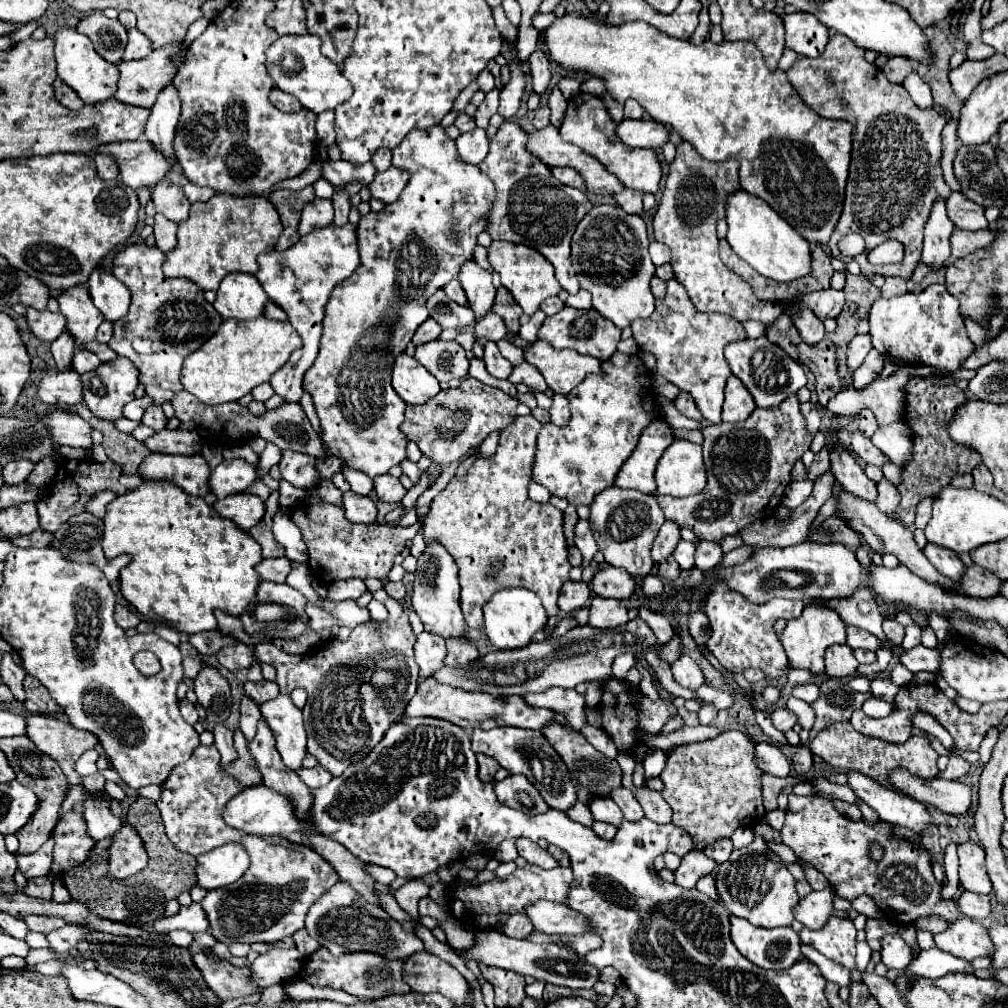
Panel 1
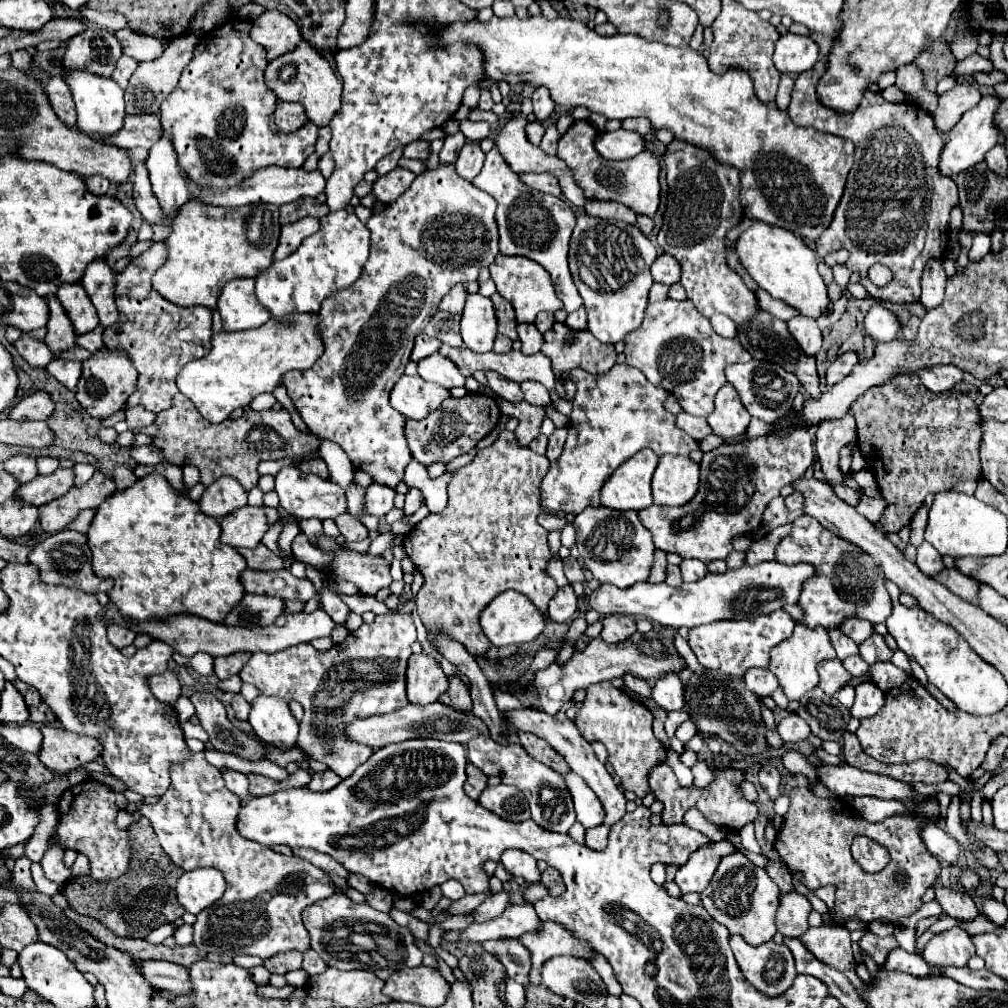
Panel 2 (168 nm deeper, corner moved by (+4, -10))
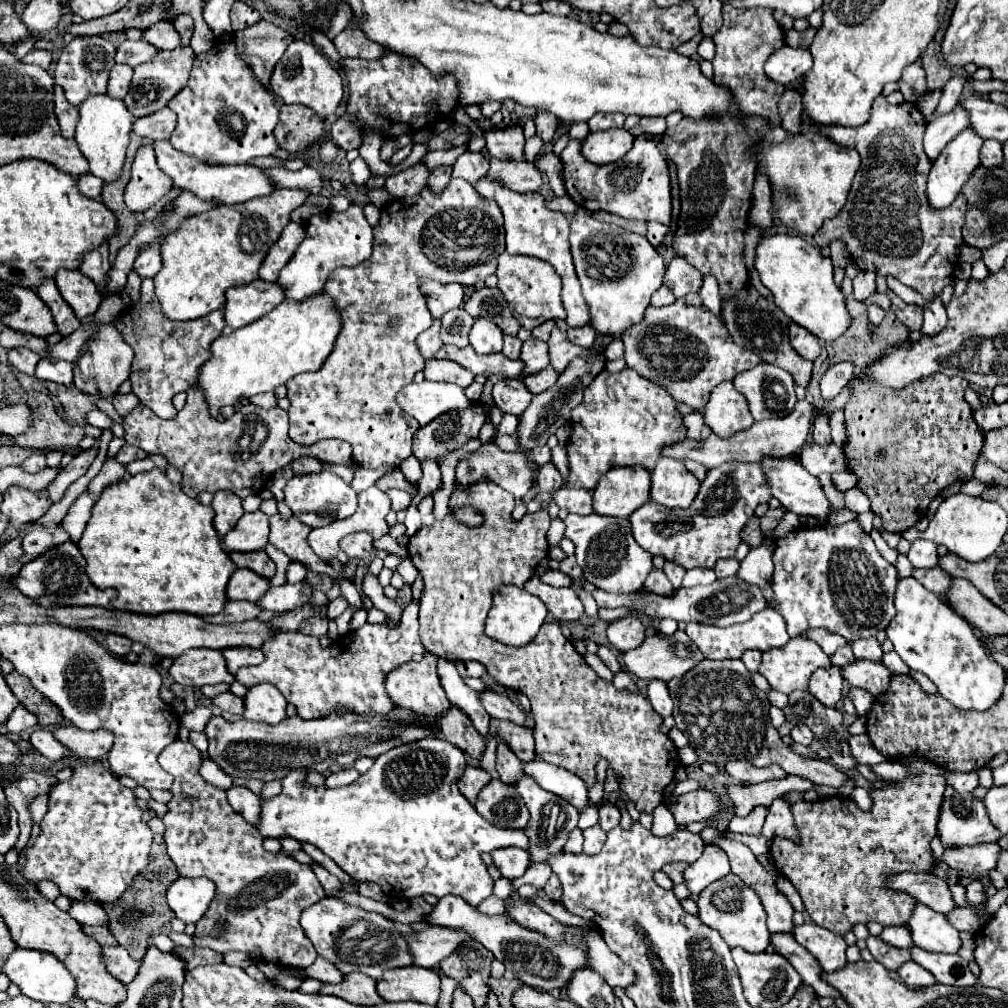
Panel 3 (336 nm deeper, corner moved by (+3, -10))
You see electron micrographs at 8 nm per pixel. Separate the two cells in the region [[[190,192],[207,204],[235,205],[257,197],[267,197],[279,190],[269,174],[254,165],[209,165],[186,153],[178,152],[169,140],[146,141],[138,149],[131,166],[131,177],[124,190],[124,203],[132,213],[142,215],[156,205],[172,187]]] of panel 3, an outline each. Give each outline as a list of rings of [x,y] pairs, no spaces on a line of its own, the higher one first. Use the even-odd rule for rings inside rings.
[[[169,140],[151,142],[156,156],[158,167],[166,176],[170,176],[173,186],[190,192],[199,200],[207,204],[235,205],[245,203],[257,197],[267,197],[279,190],[269,174],[260,167],[254,165],[209,165],[194,157],[186,156],[186,153],[178,152],[169,143]]]
[[[151,142],[138,149],[131,166],[131,177],[124,190],[124,203],[132,213],[142,215],[156,205],[173,187],[170,176],[158,167]]]

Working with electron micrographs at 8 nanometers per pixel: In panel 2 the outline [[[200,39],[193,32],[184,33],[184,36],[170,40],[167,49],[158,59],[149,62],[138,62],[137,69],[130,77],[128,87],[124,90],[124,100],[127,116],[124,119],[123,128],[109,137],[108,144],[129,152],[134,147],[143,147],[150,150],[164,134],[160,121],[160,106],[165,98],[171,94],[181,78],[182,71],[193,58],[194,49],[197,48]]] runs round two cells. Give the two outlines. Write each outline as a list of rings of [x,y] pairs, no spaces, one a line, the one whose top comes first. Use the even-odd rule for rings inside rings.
[[[193,32],[184,33],[184,36],[170,40],[167,49],[158,59],[149,62],[138,62],[137,69],[130,77],[128,87],[124,90],[124,100],[128,115],[160,114],[160,106],[165,98],[171,94],[181,78],[182,71],[193,58],[194,49],[200,39]]]
[[[160,114],[127,115],[123,128],[112,134],[107,143],[127,152],[134,147],[150,150],[162,134]]]

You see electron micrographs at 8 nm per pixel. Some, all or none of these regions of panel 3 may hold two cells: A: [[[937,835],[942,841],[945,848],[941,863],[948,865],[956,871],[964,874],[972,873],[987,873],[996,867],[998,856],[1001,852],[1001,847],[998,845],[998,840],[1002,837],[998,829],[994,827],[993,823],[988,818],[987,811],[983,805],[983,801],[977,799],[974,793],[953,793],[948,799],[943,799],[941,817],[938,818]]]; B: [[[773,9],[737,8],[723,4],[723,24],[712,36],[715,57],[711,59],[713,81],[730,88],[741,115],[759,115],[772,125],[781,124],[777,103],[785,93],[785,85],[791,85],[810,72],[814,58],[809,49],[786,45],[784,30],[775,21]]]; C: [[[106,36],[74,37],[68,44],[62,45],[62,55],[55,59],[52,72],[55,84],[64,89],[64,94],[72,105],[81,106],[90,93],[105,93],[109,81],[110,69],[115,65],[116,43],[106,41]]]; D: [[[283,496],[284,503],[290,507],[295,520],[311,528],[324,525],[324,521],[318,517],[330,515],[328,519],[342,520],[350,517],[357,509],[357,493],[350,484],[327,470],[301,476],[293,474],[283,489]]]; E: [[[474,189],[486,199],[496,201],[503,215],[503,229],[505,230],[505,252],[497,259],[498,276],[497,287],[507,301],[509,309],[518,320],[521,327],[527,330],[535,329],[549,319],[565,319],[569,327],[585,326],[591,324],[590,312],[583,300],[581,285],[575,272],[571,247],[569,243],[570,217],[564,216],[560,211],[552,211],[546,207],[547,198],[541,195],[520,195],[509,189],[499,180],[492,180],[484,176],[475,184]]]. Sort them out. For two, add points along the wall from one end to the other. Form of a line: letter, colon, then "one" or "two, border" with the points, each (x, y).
A: two, border (997, 843), (983, 842), (972, 845), (949, 845), (945, 848)
B: two, border (784, 44), (763, 64), (764, 71), (772, 79), (784, 86)
C: one
D: one
E: two, border (505, 252), (541, 258), (553, 268), (560, 280), (560, 299), (566, 314), (565, 318)

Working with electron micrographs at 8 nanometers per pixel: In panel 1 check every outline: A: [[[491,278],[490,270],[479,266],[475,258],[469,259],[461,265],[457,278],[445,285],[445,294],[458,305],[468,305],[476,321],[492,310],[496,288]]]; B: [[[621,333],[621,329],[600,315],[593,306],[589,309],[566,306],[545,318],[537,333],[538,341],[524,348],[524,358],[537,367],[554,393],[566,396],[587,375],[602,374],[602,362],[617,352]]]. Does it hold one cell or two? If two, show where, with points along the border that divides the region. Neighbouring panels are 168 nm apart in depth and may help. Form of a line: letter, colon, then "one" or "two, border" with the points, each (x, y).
A: two, border (457, 277), (464, 290), (467, 304)
B: two, border (538, 340), (542, 339), (554, 348), (572, 348), (582, 354), (592, 355), (602, 361)

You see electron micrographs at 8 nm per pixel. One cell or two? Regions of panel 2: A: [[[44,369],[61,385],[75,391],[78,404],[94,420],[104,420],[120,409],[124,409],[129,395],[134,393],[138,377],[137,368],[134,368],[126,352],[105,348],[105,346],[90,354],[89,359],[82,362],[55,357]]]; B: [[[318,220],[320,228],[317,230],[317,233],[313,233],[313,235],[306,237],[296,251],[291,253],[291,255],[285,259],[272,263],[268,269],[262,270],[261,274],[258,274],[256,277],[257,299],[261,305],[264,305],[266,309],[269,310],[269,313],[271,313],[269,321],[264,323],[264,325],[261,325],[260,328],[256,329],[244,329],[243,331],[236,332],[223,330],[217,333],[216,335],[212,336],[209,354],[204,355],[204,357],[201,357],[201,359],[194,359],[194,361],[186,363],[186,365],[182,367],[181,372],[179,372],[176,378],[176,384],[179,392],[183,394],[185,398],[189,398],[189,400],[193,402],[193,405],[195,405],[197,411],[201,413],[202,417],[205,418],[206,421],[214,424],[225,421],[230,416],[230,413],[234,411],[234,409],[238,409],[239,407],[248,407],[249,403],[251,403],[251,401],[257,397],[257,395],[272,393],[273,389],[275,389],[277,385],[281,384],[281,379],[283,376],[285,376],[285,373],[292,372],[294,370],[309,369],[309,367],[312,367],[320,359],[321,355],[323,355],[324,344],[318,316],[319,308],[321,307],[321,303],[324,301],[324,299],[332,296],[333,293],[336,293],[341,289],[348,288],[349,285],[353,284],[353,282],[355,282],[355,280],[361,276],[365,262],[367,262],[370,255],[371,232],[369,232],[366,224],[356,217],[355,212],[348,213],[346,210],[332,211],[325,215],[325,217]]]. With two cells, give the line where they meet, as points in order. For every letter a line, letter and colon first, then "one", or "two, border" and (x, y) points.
A: two, border (81, 362), (80, 375), (76, 382), (75, 390)
B: two, border (317, 313), (295, 312), (288, 319), (279, 319), (271, 316)

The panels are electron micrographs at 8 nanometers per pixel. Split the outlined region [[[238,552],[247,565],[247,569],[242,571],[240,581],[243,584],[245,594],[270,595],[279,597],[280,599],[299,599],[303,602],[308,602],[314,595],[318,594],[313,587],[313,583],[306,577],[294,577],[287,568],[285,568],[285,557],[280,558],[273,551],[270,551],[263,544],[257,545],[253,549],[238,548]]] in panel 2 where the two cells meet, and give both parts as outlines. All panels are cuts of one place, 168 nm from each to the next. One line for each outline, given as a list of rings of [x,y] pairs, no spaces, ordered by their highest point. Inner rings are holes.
[[[259,544],[253,549],[238,548],[238,552],[245,558],[247,567],[257,570],[257,572],[276,572],[286,569],[285,557],[280,558],[263,544]]]
[[[247,568],[242,571],[240,581],[245,594],[270,595],[303,602],[318,594],[309,579],[294,577],[287,568],[276,572],[257,572]]]

